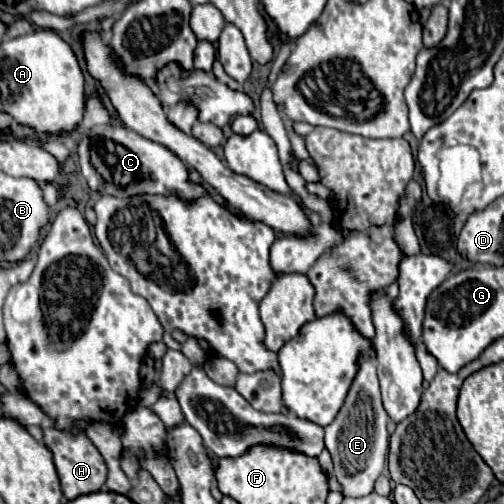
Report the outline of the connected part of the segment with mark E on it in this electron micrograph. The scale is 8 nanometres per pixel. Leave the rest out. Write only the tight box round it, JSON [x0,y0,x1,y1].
[324,355,388,497]

